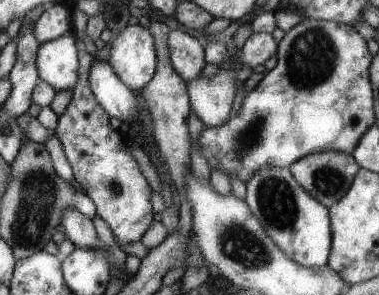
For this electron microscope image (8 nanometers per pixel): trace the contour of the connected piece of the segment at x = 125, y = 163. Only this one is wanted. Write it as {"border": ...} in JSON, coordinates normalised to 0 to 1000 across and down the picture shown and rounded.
{"border":[[[214,163],[211,261],[190,302],[190,336],[179,342],[169,383],[150,393],[142,451],[187,563],[190,600],[248,688],[251,729],[290,769],[298,810],[322,831],[369,820],[375,790],[401,749],[401,708],[391,681],[396,634],[369,593],[359,546],[327,505],[317,458],[285,431],[288,383],[259,349],[235,295],[227,261],[245,197]]]}

